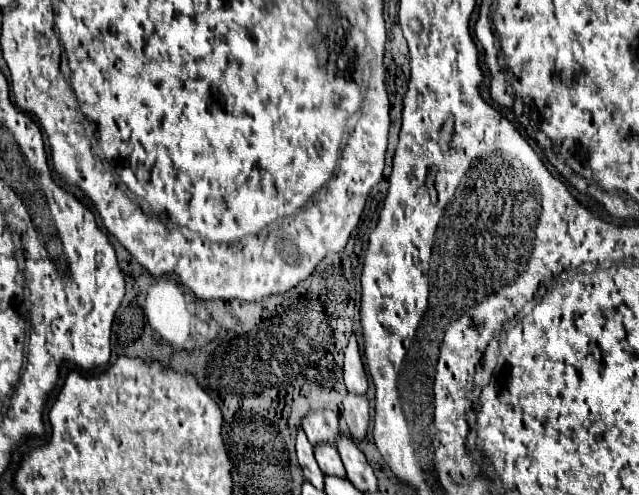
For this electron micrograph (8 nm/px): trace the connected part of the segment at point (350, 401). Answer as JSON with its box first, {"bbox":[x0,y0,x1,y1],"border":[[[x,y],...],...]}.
{"bbox":[343,394,369,440],"border":[[[347,394],[343,400],[343,418],[347,420],[351,436],[355,440],[365,440],[367,426],[369,426],[369,400],[367,400],[367,396]]]}

